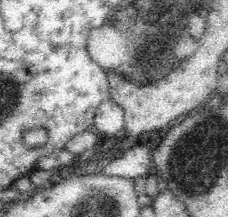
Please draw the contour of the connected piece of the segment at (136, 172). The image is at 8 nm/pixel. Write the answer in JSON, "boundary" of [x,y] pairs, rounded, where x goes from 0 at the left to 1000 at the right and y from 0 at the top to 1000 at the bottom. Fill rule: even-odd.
{"boundary":[[[592,673],[548,691],[548,710],[478,747],[469,765],[452,756],[439,797],[452,811],[504,806],[557,820],[645,816],[662,783],[662,700],[636,673]]]}

